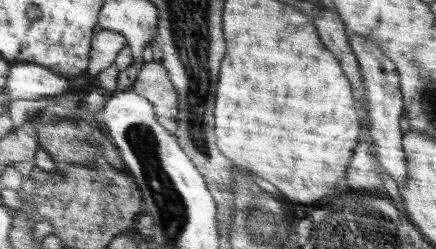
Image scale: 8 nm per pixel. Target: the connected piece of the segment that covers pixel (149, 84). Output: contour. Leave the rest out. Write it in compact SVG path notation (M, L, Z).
M144 62L139 74L136 77L136 82L130 87L130 90L150 101L156 111L156 120L158 123L169 131L170 135L177 135L177 119L178 116L178 97L172 82L168 78L168 72L162 65L156 62Z

